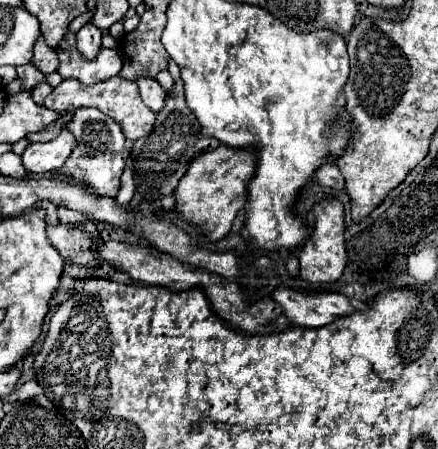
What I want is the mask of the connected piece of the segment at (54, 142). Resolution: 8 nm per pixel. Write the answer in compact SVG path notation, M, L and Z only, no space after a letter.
M65 127L59 135L47 143L31 143L23 157L23 165L31 173L55 173L57 167L63 167L71 151L75 149L75 137Z

